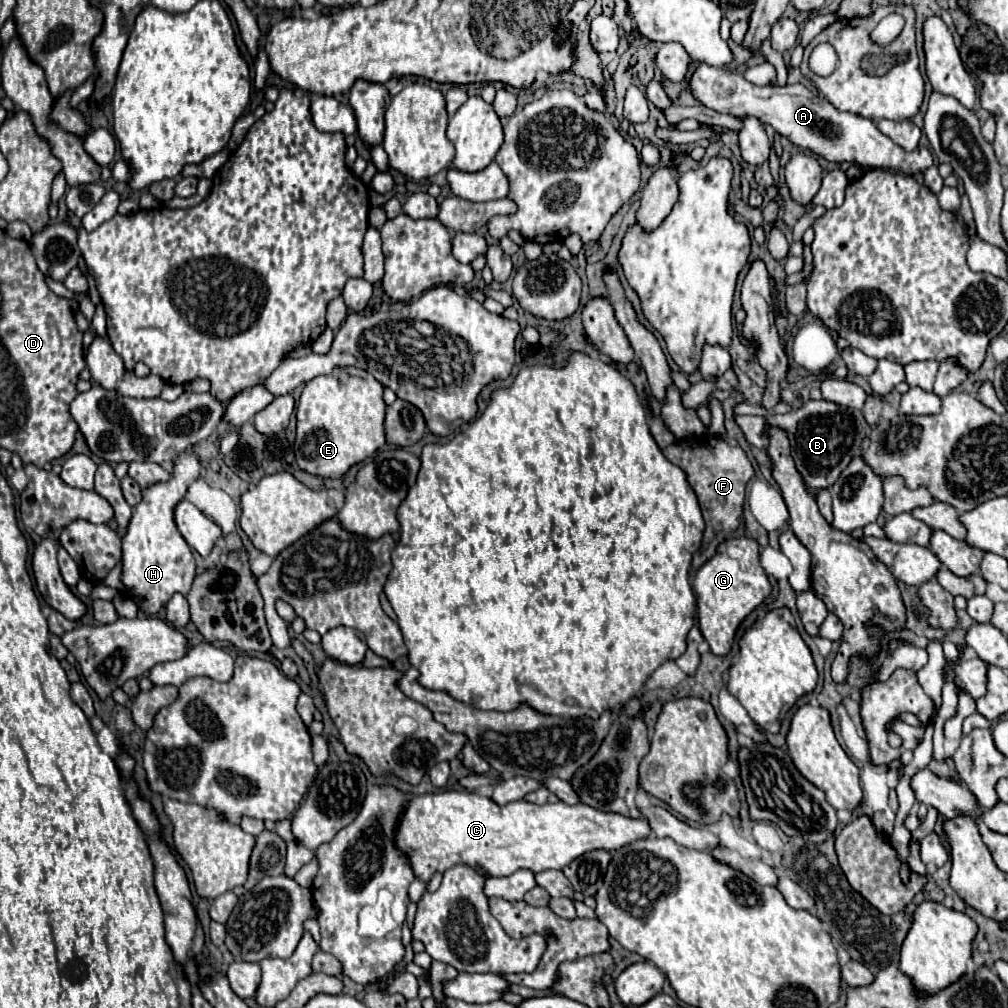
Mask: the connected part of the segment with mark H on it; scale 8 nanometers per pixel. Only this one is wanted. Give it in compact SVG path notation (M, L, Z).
M189 450L175 458L173 474L169 482L153 484L143 490L143 500L135 506L133 516L127 524L127 532L123 536L123 572L121 582L125 586L125 596L129 596L139 610L149 616L155 616L173 594L187 594L191 590L195 578L195 558L191 554L189 544L179 534L173 524L173 508L189 484L195 482L201 474L199 460Z

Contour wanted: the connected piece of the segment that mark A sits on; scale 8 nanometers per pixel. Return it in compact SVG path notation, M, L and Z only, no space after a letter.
M701 64L691 74L687 82L687 90L703 106L721 114L737 116L737 118L753 116L761 124L773 126L777 134L781 134L795 146L809 150L833 164L851 162L867 170L885 170L891 174L899 172L903 176L923 174L933 164L933 156L927 148L917 148L913 152L903 150L889 136L885 136L873 120L835 110L823 96L819 98L817 94L807 90L803 84L755 86L737 72Z

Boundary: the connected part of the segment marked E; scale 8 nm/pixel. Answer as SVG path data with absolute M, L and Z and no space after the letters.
M341 368L329 376L313 378L305 384L297 406L295 458L299 468L321 478L345 476L351 466L385 446L383 418L383 386L369 372Z

